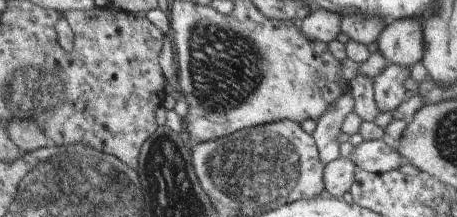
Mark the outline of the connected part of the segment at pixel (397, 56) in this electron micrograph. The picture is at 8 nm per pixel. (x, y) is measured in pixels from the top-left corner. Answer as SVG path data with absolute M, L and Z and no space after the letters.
M406 17L388 23L378 39L378 50L390 63L414 67L425 56L423 17Z

